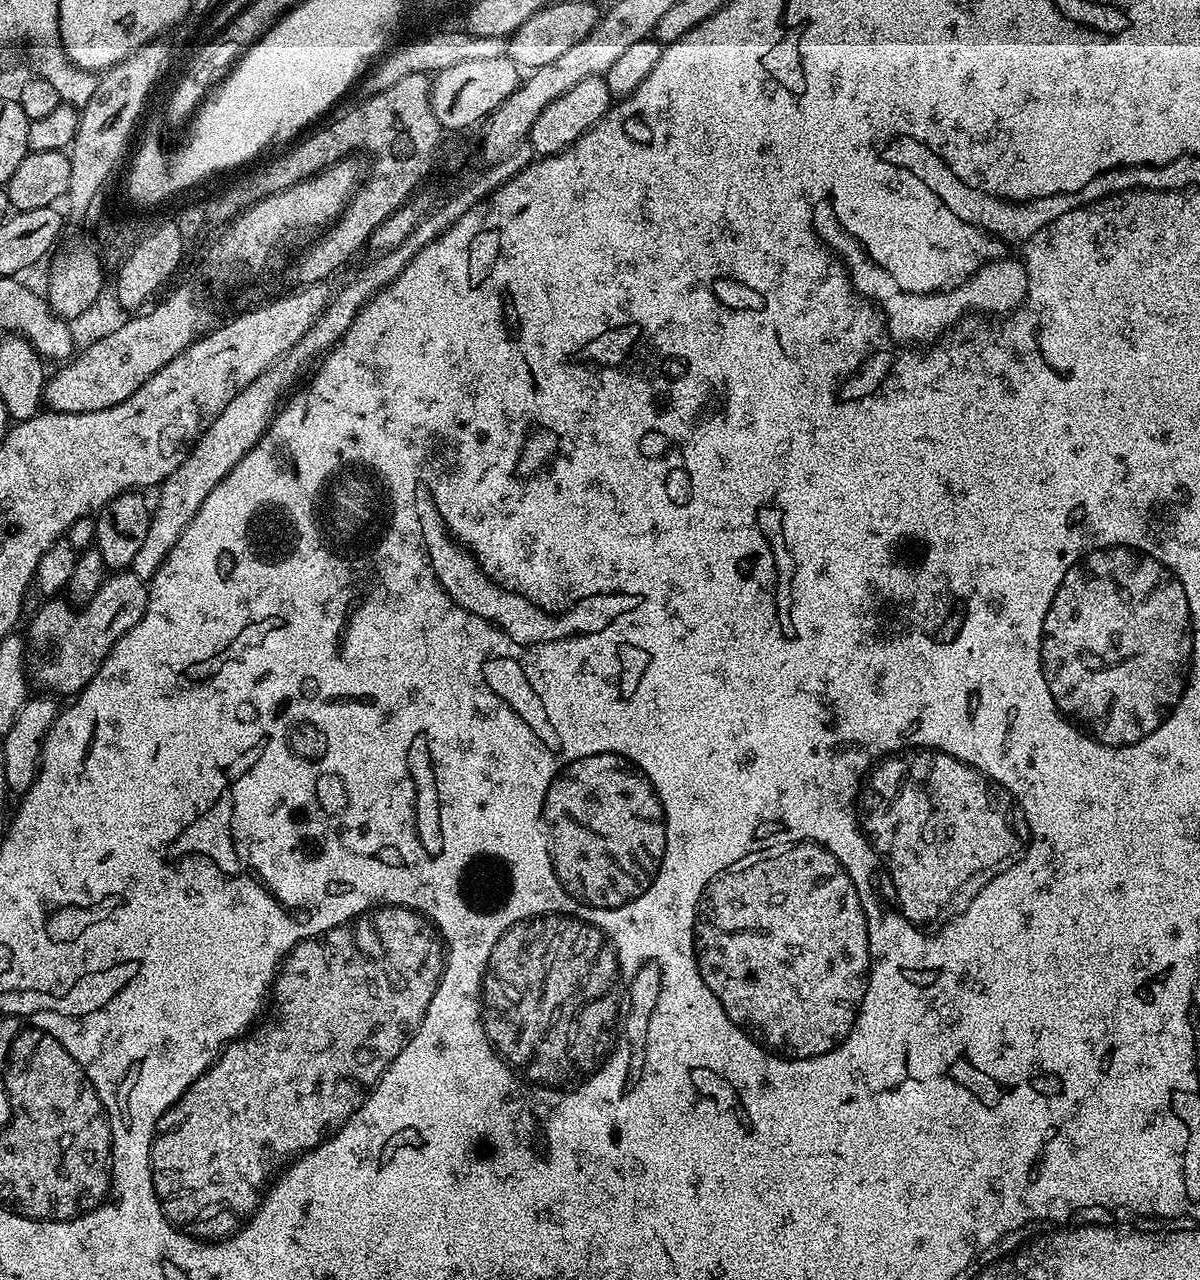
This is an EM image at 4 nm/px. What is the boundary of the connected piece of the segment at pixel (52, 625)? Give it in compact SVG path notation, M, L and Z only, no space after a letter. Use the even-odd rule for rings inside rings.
M130 570L109 575L98 594L94 594L94 598L79 610L64 598L44 602L26 631L31 644L26 657L31 679L36 679L45 693L75 697L92 681L94 674L98 674L118 638L138 626L146 614L147 605L148 584Z

